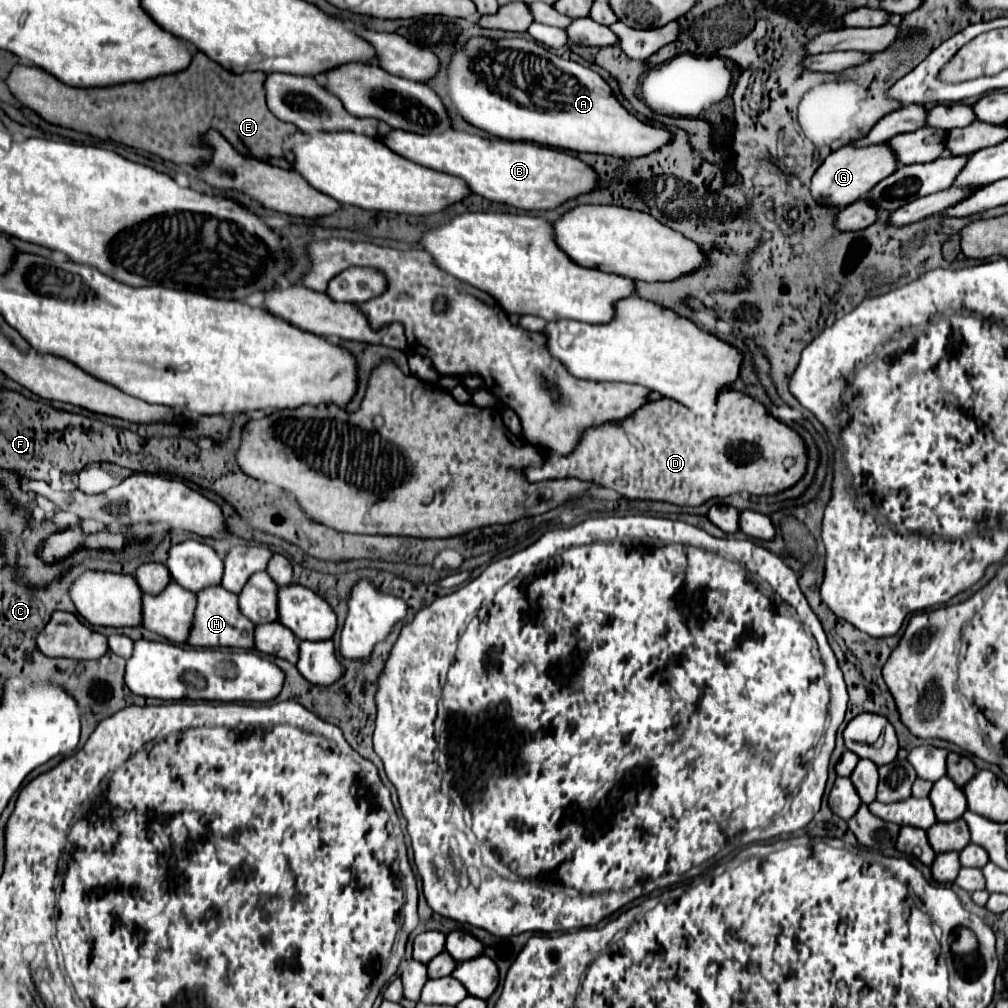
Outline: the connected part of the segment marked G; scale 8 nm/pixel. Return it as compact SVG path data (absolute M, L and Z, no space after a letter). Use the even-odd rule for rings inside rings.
M869 145L869 147L841 147L833 151L821 167L813 175L811 183L811 193L813 197L823 203L823 205L837 205L837 207L847 207L853 201L859 201L869 195L869 189L877 185L877 181L889 177L897 169L897 159L893 153L889 153L889 145Z

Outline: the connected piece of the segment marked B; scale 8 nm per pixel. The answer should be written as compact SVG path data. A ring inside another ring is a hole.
M395 129L385 137L385 145L417 165L461 177L473 193L489 201L513 205L525 211L557 209L565 201L585 195L599 185L599 175L579 157L525 141L507 141L497 137L485 139L455 129L441 135L417 135Z

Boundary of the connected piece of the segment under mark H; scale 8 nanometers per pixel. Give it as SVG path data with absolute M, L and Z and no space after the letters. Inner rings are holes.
M209 587L197 593L197 611L193 629L189 635L189 645L193 647L239 647L239 649L253 649L253 621L249 621L237 605L237 595L229 593L227 589Z

